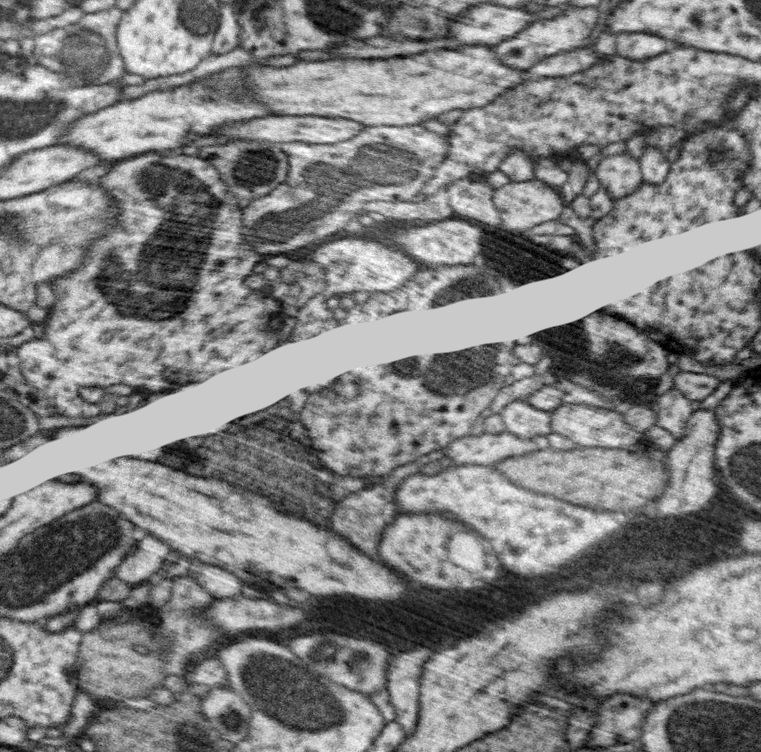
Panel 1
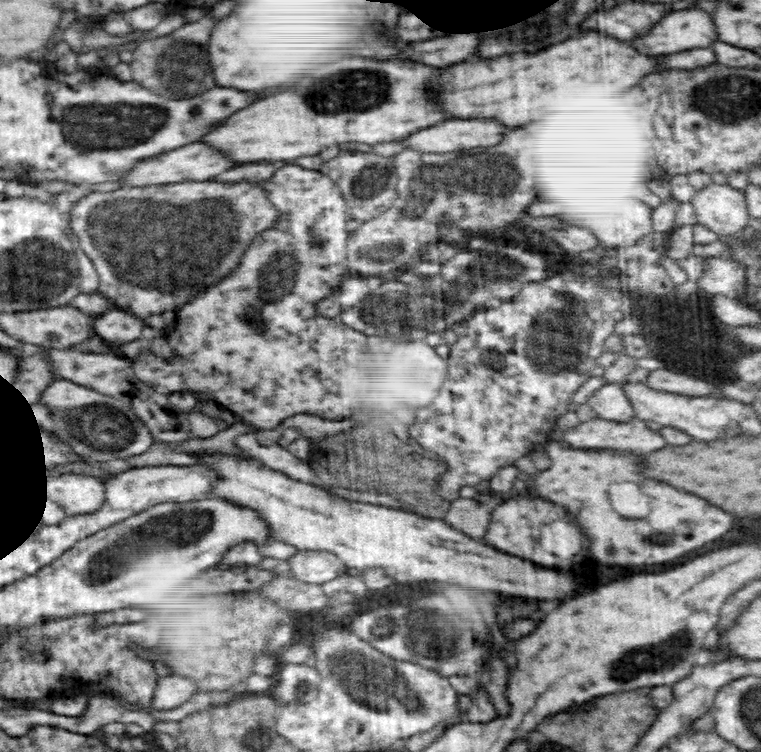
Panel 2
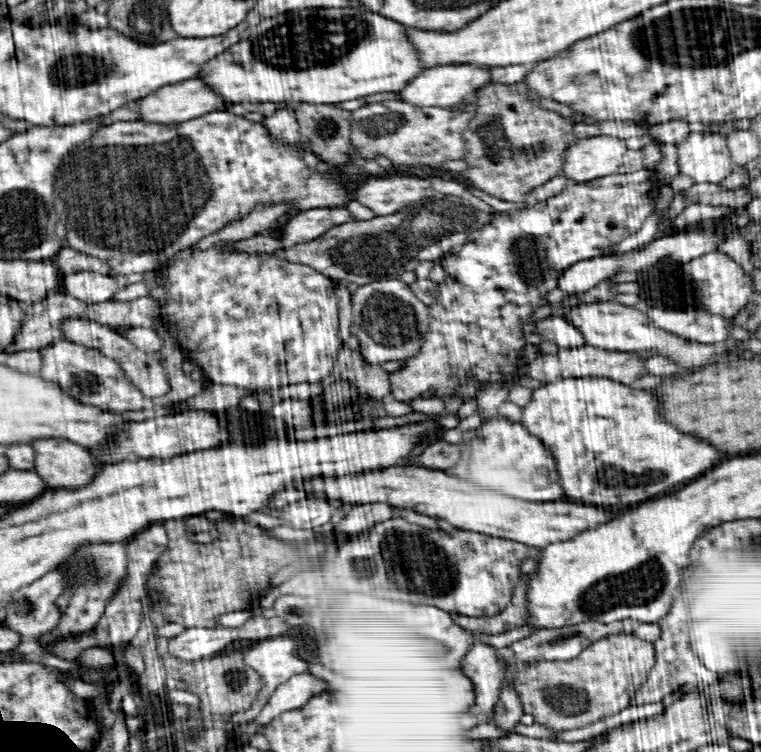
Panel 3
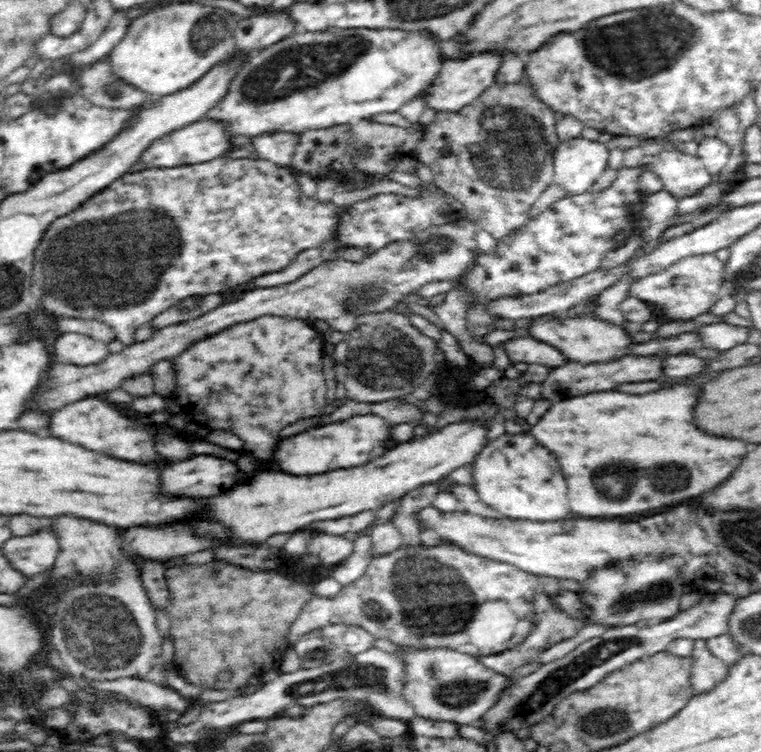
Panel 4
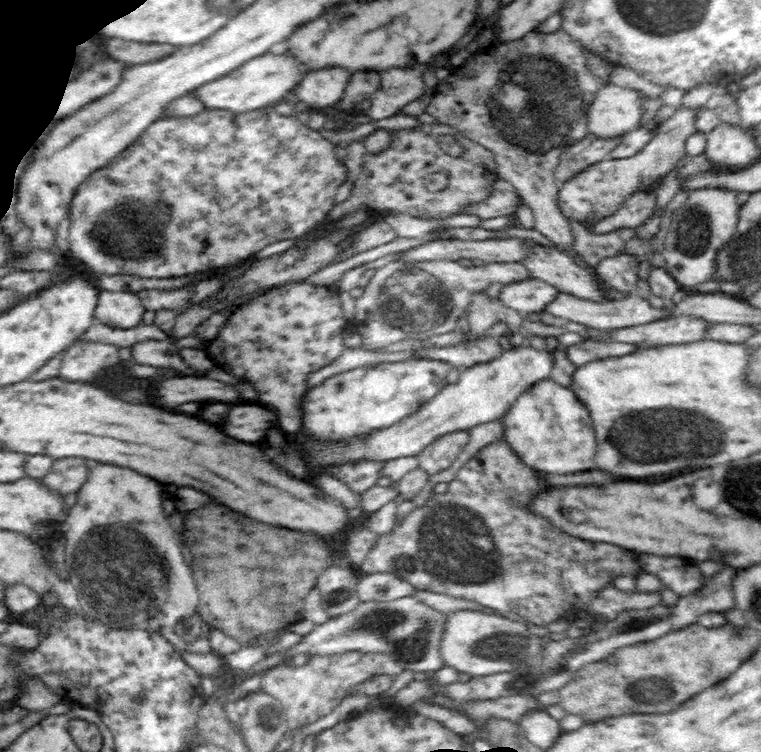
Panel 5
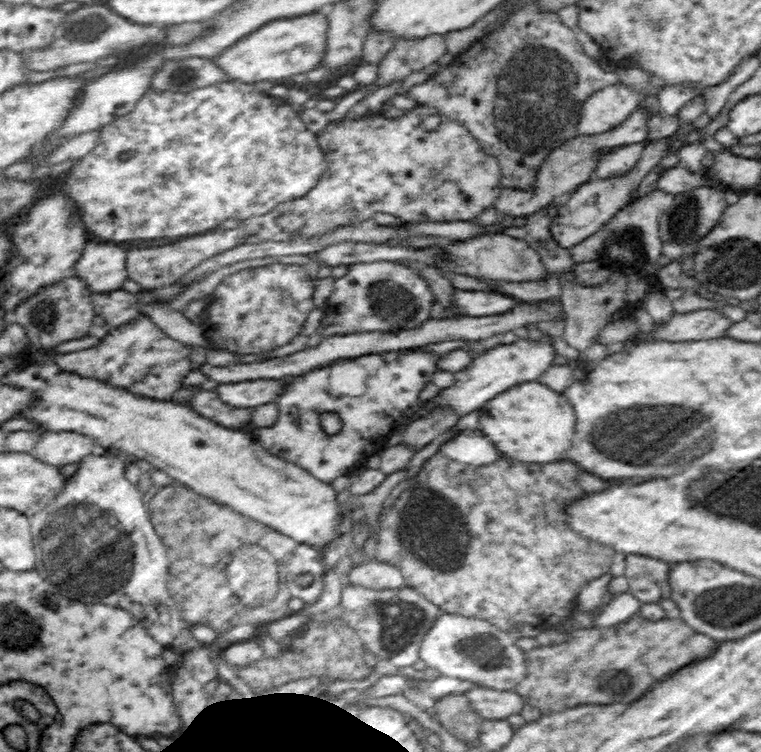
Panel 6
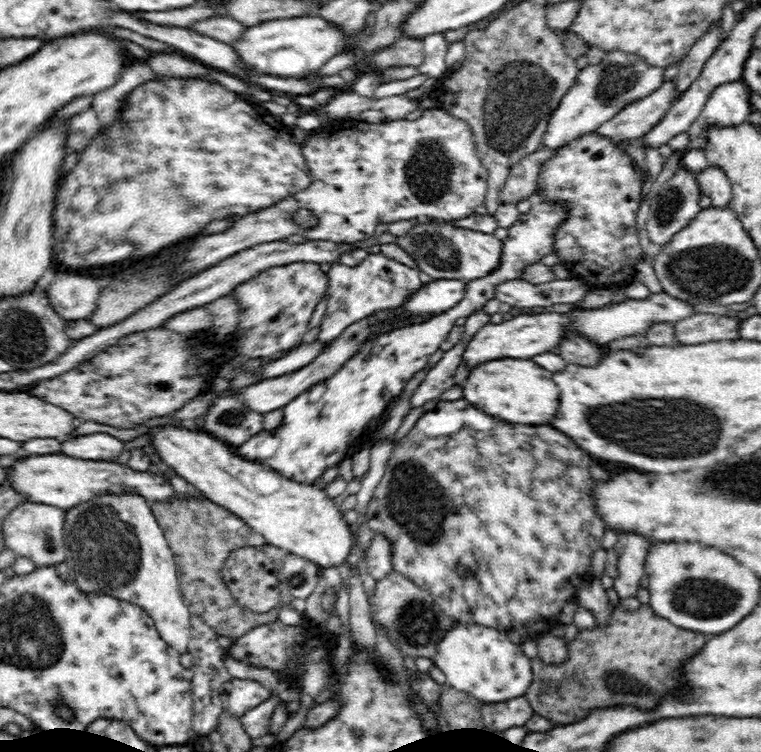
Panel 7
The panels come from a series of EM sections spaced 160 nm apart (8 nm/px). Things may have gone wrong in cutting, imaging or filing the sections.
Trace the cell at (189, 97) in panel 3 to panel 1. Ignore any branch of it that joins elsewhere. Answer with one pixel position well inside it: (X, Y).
(33, 173)

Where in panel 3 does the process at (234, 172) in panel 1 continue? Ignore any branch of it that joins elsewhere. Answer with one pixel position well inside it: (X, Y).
(325, 130)

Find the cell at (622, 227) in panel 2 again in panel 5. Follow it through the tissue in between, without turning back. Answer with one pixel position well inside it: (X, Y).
(616, 111)

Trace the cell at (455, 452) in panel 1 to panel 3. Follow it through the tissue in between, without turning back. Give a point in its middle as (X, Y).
(624, 367)

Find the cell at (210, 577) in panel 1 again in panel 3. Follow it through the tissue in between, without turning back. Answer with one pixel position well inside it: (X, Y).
(305, 515)

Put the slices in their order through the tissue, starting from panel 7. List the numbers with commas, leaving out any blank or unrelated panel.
7, 6, 5, 4, 3, 2, 1

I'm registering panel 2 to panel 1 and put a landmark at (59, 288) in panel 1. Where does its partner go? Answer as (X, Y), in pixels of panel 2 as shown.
(172, 288)

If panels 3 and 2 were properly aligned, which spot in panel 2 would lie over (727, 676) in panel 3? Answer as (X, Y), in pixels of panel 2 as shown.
(755, 745)

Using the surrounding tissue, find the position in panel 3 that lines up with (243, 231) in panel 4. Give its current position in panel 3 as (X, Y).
(262, 186)

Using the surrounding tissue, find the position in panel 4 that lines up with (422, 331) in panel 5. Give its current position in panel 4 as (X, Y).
(394, 390)

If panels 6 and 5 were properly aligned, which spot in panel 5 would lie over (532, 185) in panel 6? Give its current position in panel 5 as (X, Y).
(545, 182)

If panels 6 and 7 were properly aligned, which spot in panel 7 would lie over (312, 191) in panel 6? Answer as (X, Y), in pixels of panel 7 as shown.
(317, 190)

